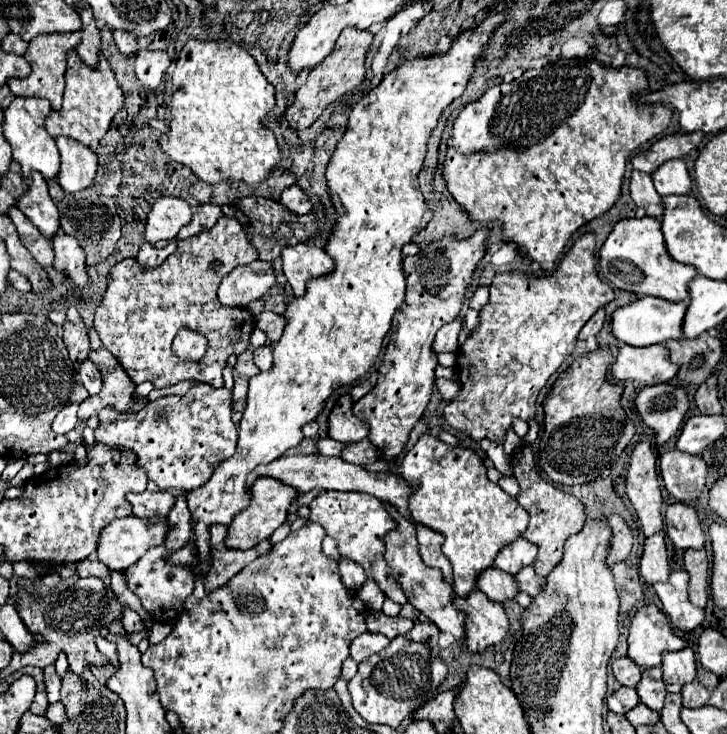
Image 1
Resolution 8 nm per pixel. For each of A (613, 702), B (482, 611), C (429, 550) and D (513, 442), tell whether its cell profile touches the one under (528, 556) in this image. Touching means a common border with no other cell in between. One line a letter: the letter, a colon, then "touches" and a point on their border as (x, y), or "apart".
A: apart
B: apart
C: apart
D: apart

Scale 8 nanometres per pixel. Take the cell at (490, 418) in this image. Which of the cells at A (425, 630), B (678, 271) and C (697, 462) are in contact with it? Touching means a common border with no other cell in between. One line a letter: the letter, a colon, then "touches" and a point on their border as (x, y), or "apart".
A: apart
B: touches (605, 279)
C: apart

